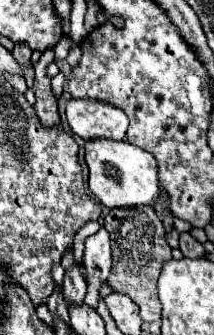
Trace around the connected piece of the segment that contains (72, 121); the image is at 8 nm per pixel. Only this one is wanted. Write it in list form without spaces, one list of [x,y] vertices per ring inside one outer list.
[[[70,99],[66,105],[70,129],[84,141],[114,139],[124,141],[128,117],[122,109],[96,99]]]

